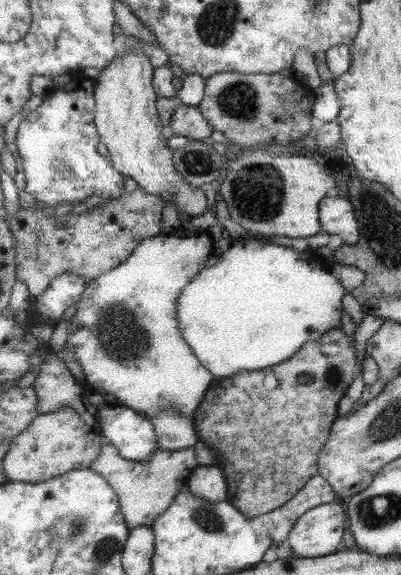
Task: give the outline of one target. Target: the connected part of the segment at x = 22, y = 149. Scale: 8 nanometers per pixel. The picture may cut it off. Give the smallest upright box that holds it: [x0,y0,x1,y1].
[16,85,124,209]

